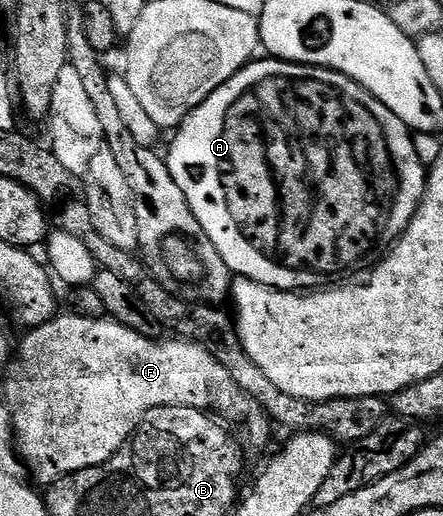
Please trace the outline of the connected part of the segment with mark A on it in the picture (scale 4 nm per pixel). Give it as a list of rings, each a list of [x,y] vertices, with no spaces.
[[[272,57],[250,61],[235,77],[231,77],[211,97],[207,97],[192,111],[181,126],[176,128],[173,144],[169,147],[167,162],[169,172],[183,189],[191,213],[203,225],[203,233],[211,237],[211,245],[219,249],[219,257],[229,267],[234,276],[250,279],[259,285],[274,287],[280,291],[308,292],[310,289],[325,289],[340,275],[349,275],[352,271],[364,272],[372,269],[385,258],[393,244],[401,238],[407,225],[413,220],[417,206],[425,196],[427,167],[421,163],[413,145],[414,132],[383,101],[379,101],[363,89],[351,77],[326,67],[308,67],[305,63],[289,63],[285,59]]]

